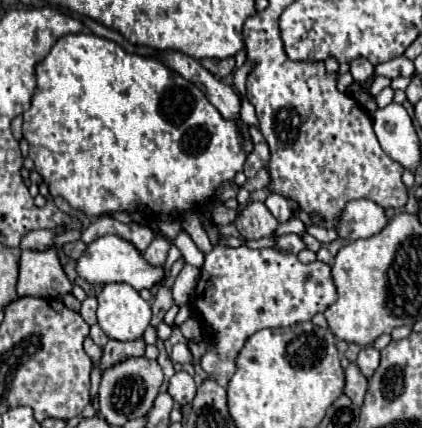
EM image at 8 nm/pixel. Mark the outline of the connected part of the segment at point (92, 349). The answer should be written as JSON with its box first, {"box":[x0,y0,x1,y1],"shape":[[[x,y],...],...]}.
{"box":[83,336,102,367],"shape":[[[89,336],[84,340],[83,345],[86,353],[91,358],[94,367],[102,357],[102,349],[97,346]]]}

